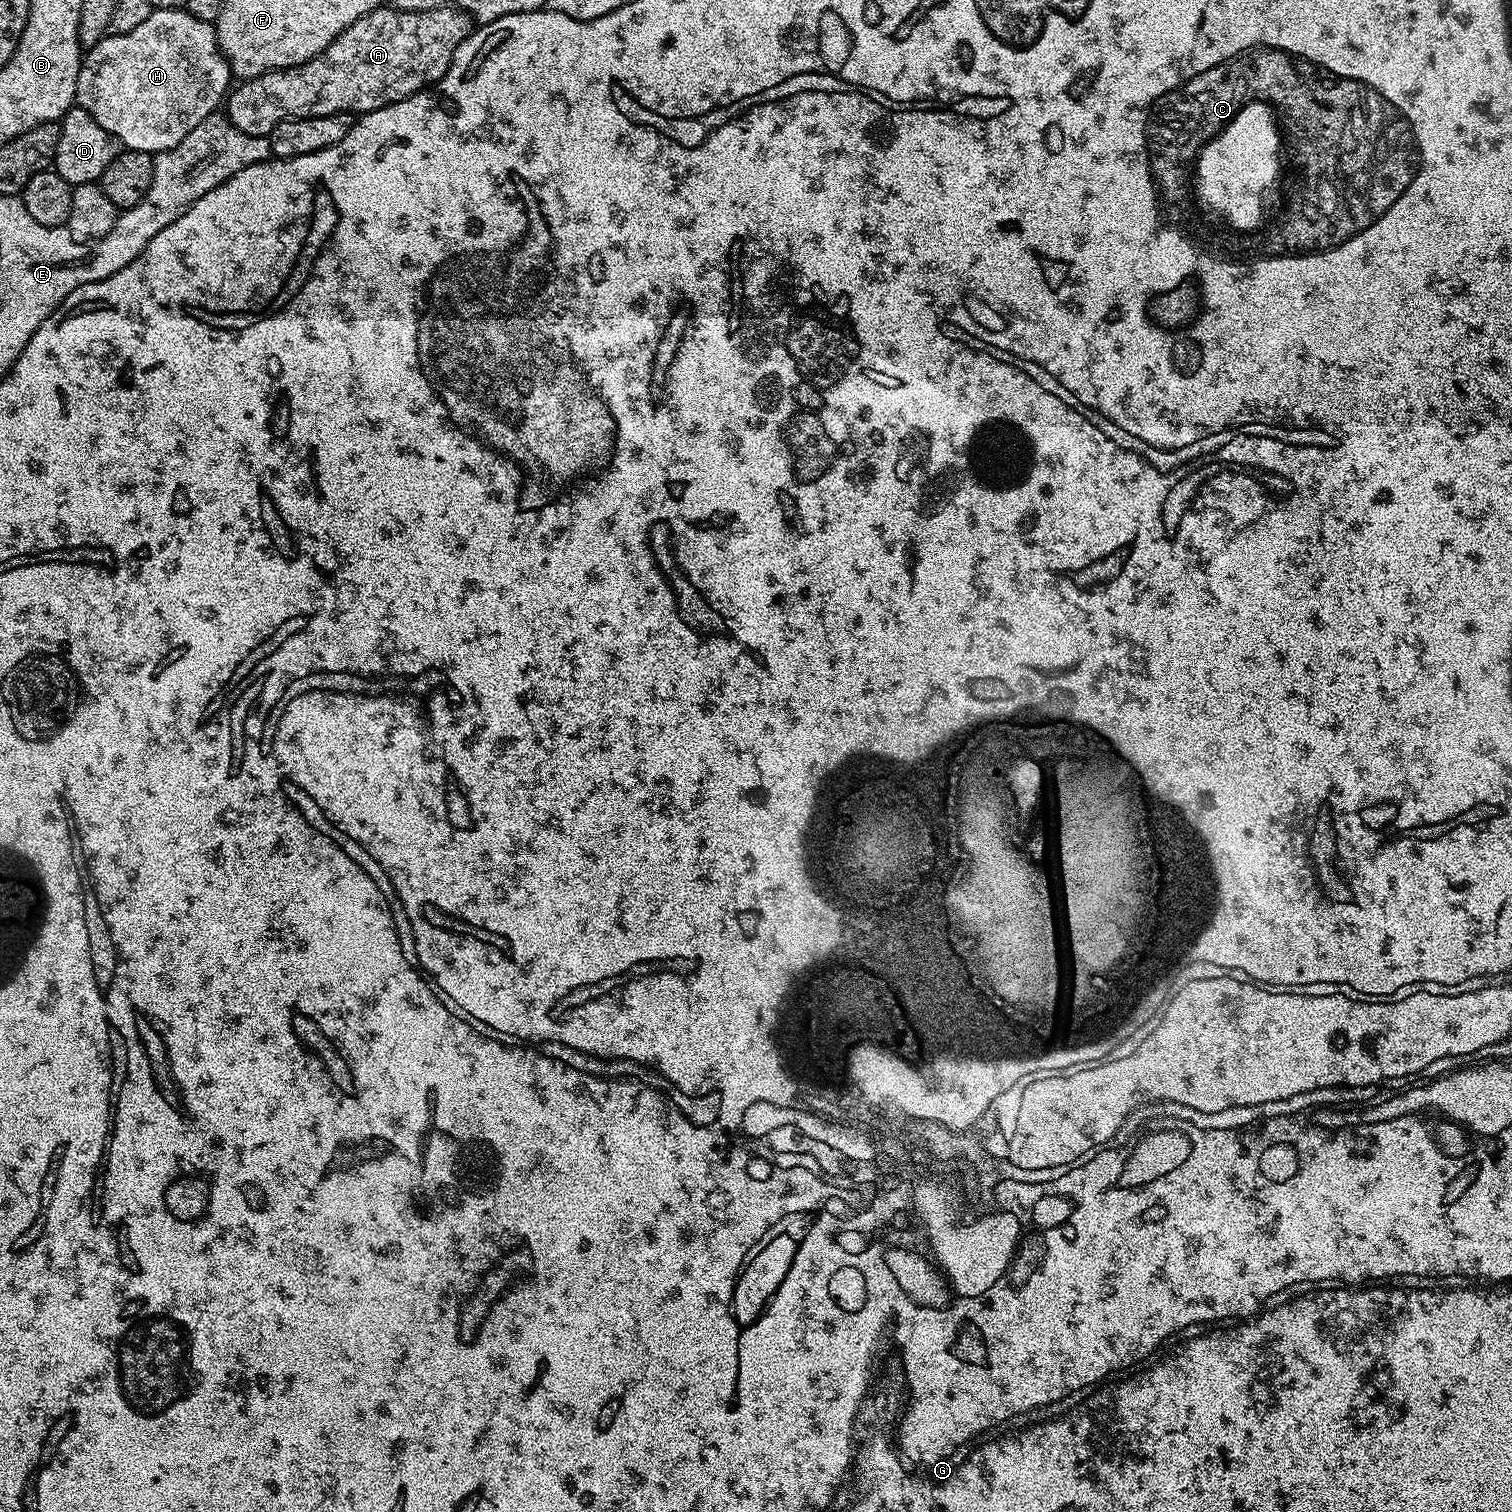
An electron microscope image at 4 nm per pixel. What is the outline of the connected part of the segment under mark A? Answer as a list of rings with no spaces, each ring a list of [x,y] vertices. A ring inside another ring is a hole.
[[[381,6],[370,14],[358,18],[358,22],[354,22],[345,32],[338,34],[338,38],[334,38],[334,42],[330,42],[330,46],[326,50],[322,50],[322,54],[318,54],[310,62],[306,62],[298,68],[279,68],[273,72],[255,76],[252,80],[237,83],[226,97],[226,115],[231,124],[238,126],[238,130],[242,130],[251,136],[267,137],[274,130],[274,126],[278,126],[278,122],[286,122],[294,118],[322,118],[339,112],[363,114],[365,112],[373,112],[379,108],[385,108],[394,102],[402,102],[406,97],[414,95],[415,92],[423,92],[436,85],[446,74],[446,70],[454,58],[454,50],[458,50],[458,46],[473,30],[474,21],[472,17],[455,6],[445,6],[438,10],[422,10],[421,12],[399,12],[398,9],[391,6]]]

